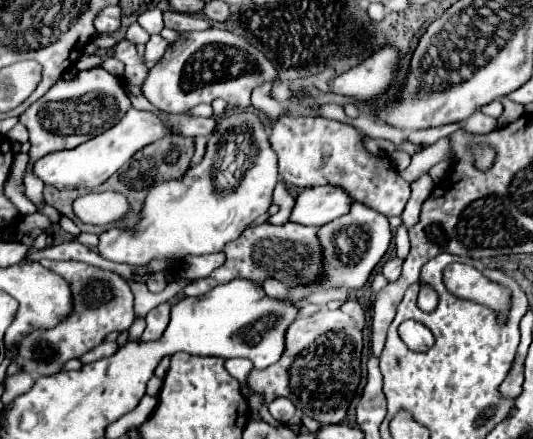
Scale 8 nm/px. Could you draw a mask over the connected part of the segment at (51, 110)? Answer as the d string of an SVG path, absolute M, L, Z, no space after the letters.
M90 68L80 72L74 80L70 82L56 82L40 100L36 100L22 116L20 122L28 128L30 132L30 162L26 166L24 174L24 194L38 206L42 202L42 188L38 186L38 178L34 174L34 164L38 158L44 158L46 154L60 152L60 150L70 150L80 146L82 142L94 138L98 134L106 132L110 126L118 124L120 118L128 112L130 100L124 92L124 84L120 78L108 74L102 68Z

